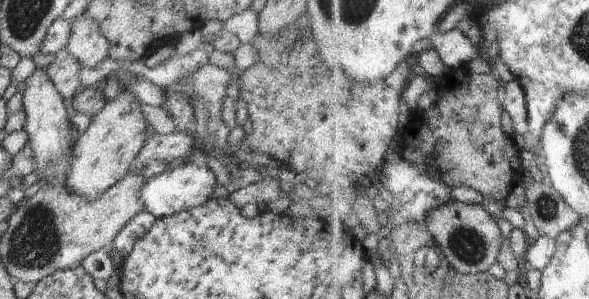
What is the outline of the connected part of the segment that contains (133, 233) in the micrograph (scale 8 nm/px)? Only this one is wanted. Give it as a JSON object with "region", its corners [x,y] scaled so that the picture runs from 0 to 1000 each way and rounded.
{"region":[[[243,706],[239,716],[233,716],[229,729],[222,729],[222,736],[209,756],[205,776],[195,793],[195,803],[188,809],[187,826],[194,853],[204,860],[204,873],[200,873],[202,880],[195,893],[195,920],[199,916],[200,926],[205,923],[209,870],[222,849],[229,809],[246,789],[246,776],[260,756],[260,742],[265,736],[267,729],[253,706]]]}

